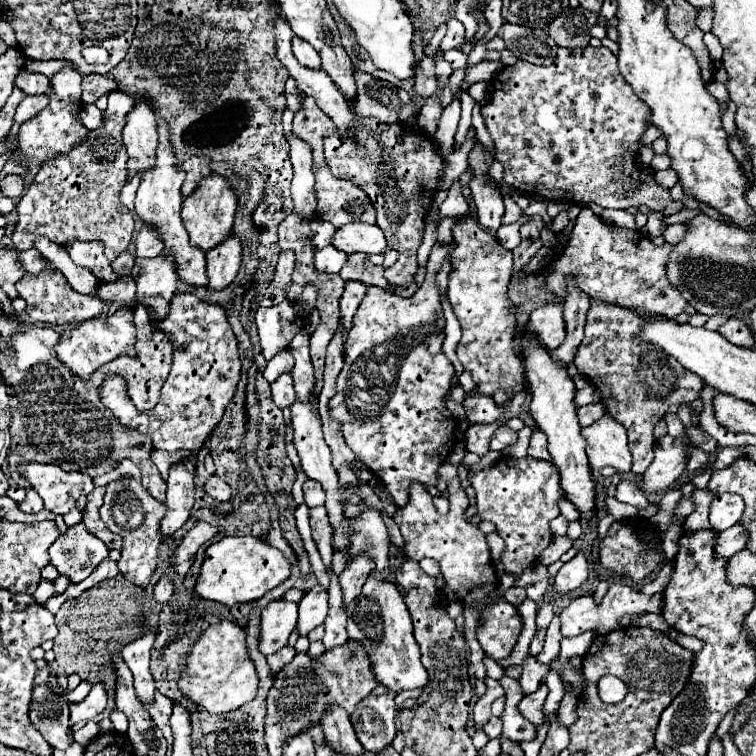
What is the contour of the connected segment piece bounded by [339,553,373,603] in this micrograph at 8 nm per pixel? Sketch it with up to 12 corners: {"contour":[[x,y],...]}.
{"contour":[[365,553],[339,575],[345,603],[361,593],[373,561]]}

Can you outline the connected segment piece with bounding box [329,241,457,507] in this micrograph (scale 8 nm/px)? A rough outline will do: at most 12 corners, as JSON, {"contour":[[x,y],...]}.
{"contour":[[433,245],[411,297],[369,287],[329,417],[397,507],[455,445]]}

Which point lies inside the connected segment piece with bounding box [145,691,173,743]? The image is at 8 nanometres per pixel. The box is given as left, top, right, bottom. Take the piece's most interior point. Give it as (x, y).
(160, 709)

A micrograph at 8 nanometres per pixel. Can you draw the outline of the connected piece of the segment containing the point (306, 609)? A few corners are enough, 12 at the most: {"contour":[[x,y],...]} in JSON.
{"contour":[[309,589],[299,601],[299,635],[321,625],[327,591]]}

